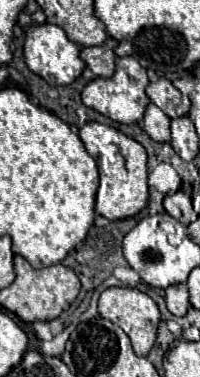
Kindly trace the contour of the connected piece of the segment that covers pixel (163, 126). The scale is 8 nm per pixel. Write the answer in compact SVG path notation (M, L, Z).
M148 104L142 124L144 124L144 132L152 140L170 142L170 118L156 104Z

